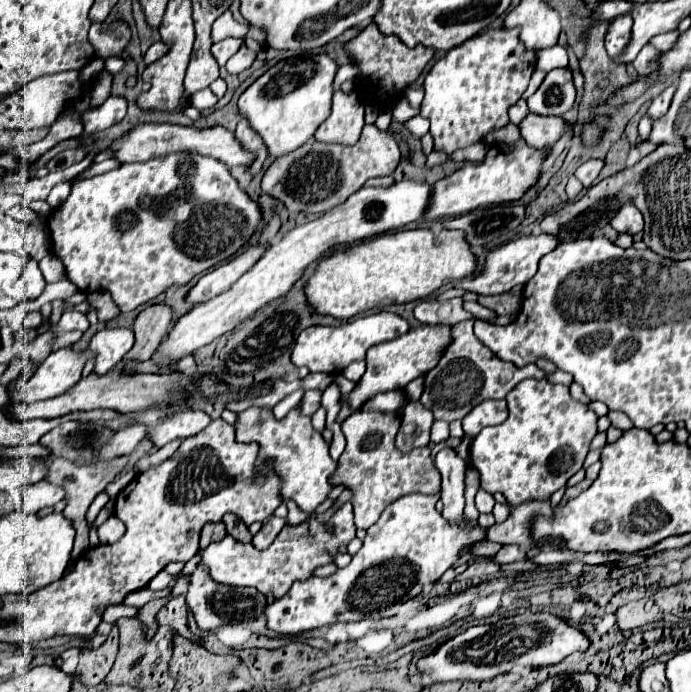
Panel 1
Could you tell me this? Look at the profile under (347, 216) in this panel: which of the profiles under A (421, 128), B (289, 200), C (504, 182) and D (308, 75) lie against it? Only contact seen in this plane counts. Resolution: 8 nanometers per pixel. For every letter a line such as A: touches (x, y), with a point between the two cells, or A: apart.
A: apart
B: touches (339, 204)
C: touches (430, 201)
D: apart

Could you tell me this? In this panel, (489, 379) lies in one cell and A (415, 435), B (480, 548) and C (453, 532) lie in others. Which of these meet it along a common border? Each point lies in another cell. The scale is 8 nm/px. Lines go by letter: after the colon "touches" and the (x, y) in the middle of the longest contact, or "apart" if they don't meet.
A: touches (428, 408)
B: apart
C: apart

